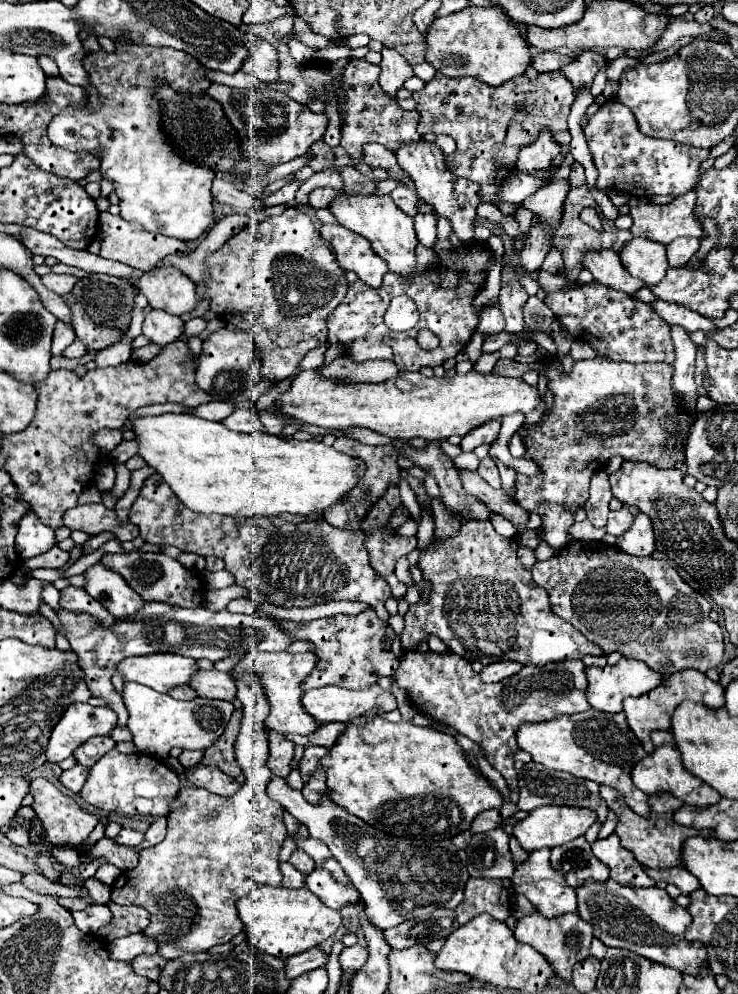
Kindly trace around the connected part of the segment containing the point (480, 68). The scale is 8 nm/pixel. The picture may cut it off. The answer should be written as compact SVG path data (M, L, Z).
M467 6L457 14L435 18L427 30L427 62L449 78L471 76L489 86L501 86L503 82L517 78L525 72L531 50L521 40L519 30L507 20L499 6L477 8Z

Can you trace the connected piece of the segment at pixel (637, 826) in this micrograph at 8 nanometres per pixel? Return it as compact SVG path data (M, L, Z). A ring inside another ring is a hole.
M601 786L601 796L605 798L607 806L619 816L619 824L615 828L615 834L621 838L621 846L631 850L635 854L635 858L639 860L641 866L645 868L655 868L655 870L663 870L663 868L675 868L675 866L683 866L681 860L681 844L689 838L689 836L703 836L703 838L711 838L713 832L707 830L697 830L697 828L689 828L689 826L681 826L673 820L673 812L677 812L683 804L681 800L677 800L675 796L669 794L661 794L661 796L649 796L649 804L651 804L651 818L643 818L639 814L635 814L623 800L621 792L609 788L609 786Z

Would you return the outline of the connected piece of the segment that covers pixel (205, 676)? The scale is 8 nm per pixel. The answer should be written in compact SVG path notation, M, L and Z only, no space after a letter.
M199 670L191 678L191 686L197 690L199 698L219 698L219 700L235 700L237 688L235 680L229 672L221 670Z

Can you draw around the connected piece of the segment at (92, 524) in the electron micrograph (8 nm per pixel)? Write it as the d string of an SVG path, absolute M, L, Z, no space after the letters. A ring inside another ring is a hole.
M101 502L99 504L83 504L75 506L65 512L63 516L65 526L71 530L83 530L87 534L101 534L101 532L111 532L119 540L133 540L139 536L137 526L129 520L119 520L115 510L105 508Z

